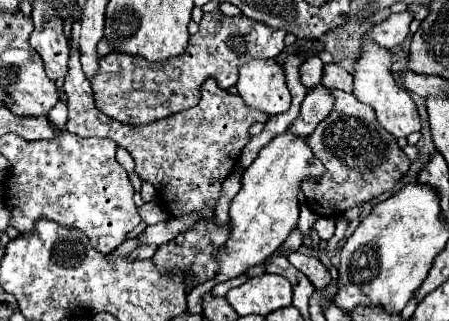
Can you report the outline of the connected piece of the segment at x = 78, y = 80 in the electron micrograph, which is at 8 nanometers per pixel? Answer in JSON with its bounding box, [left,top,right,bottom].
[63,47,269,217]

